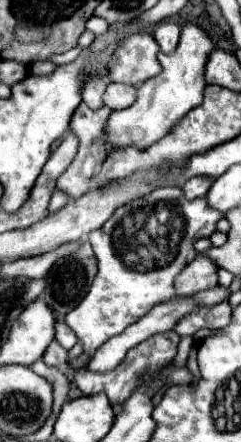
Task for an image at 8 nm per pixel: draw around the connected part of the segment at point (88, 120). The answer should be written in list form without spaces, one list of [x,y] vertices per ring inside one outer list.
[[[82,103],[74,115],[72,115],[72,121],[70,121],[70,131],[76,135],[78,139],[78,153],[74,157],[74,161],[70,163],[70,167],[58,177],[58,189],[68,193],[72,199],[74,197],[80,197],[82,193],[88,193],[90,189],[90,179],[94,177],[96,173],[96,167],[102,165],[102,159],[106,157],[106,147],[104,147],[104,125],[108,121],[108,115],[112,111],[102,107],[102,109],[90,109],[86,103]]]

